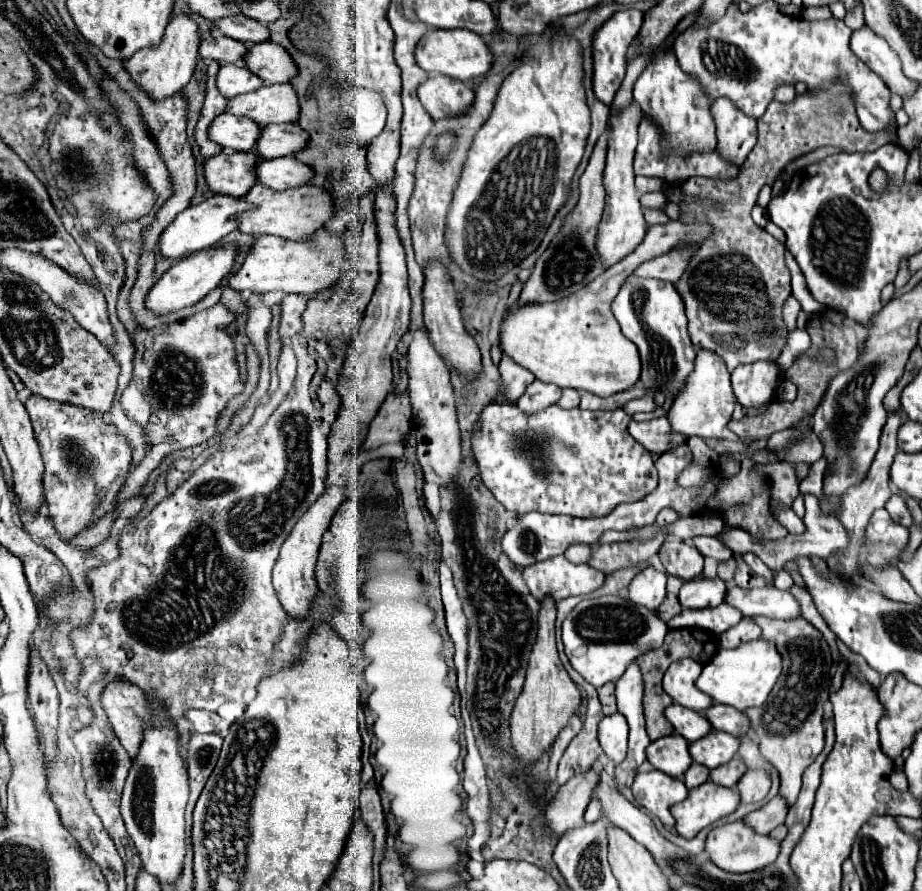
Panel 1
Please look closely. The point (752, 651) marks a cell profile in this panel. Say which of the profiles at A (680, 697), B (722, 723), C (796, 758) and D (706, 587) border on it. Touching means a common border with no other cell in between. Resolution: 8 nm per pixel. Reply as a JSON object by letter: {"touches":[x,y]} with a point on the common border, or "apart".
{"A":{"touches":[699,688]},"B":{"touches":[730,705]},"C":{"touches":[779,675]},"D":"apart"}

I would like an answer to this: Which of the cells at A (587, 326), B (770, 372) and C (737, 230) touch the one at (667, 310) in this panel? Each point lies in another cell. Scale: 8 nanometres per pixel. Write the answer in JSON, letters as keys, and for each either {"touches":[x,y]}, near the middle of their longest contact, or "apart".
{"A":{"touches":[621,329]},"B":"apart","C":{"touches":[685,315]}}

